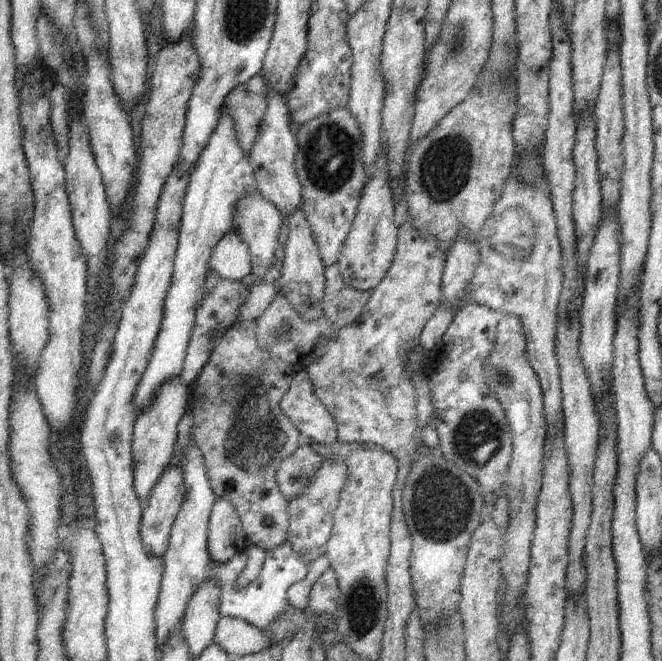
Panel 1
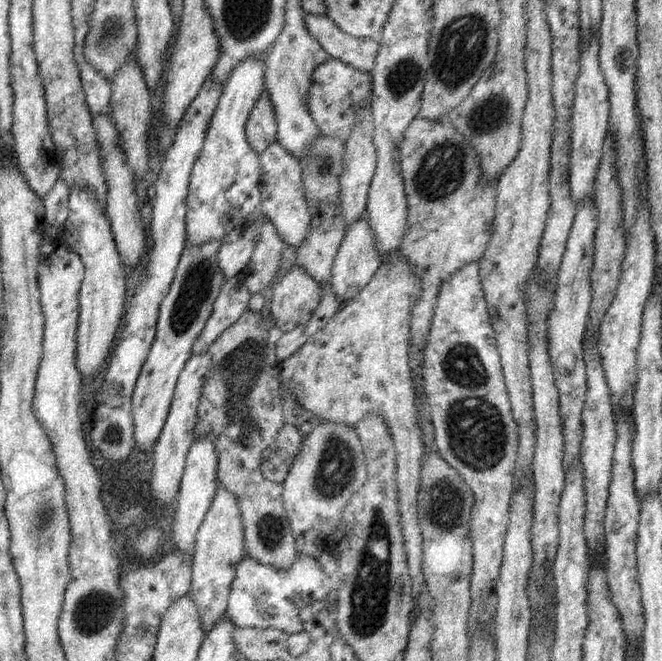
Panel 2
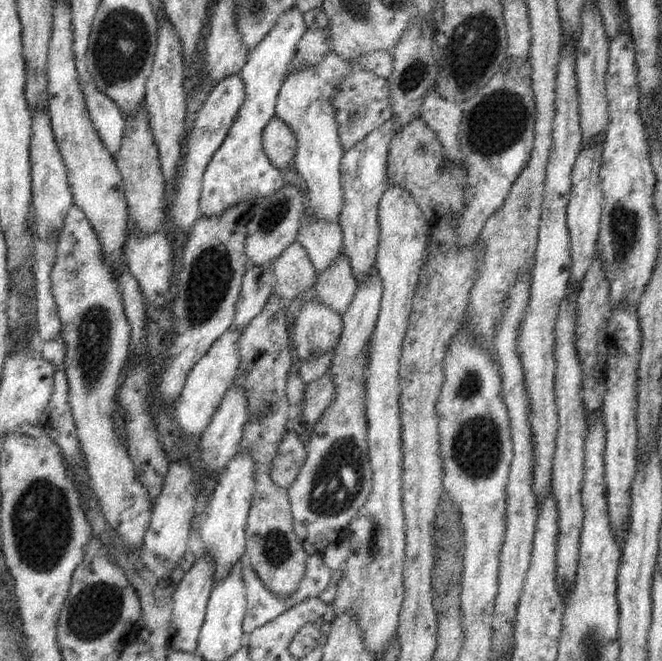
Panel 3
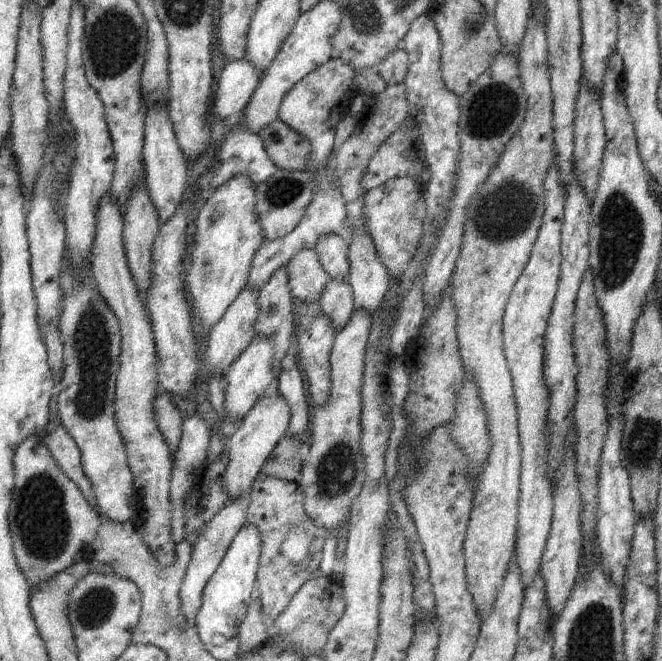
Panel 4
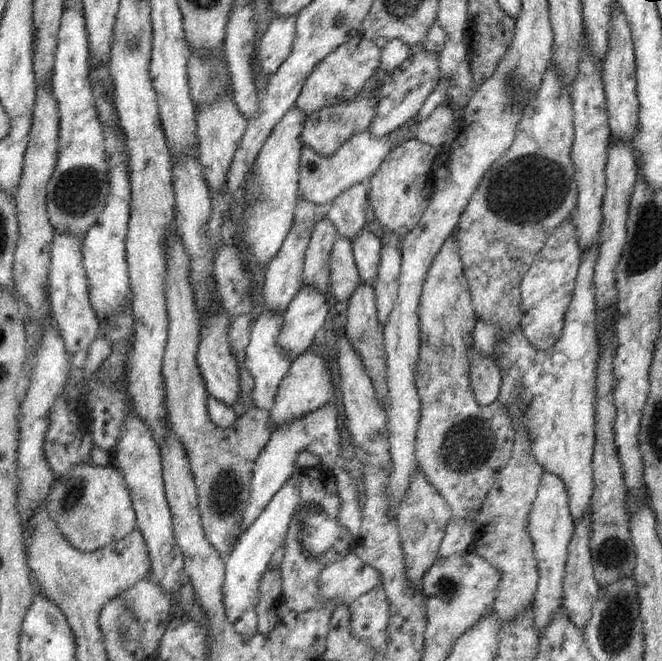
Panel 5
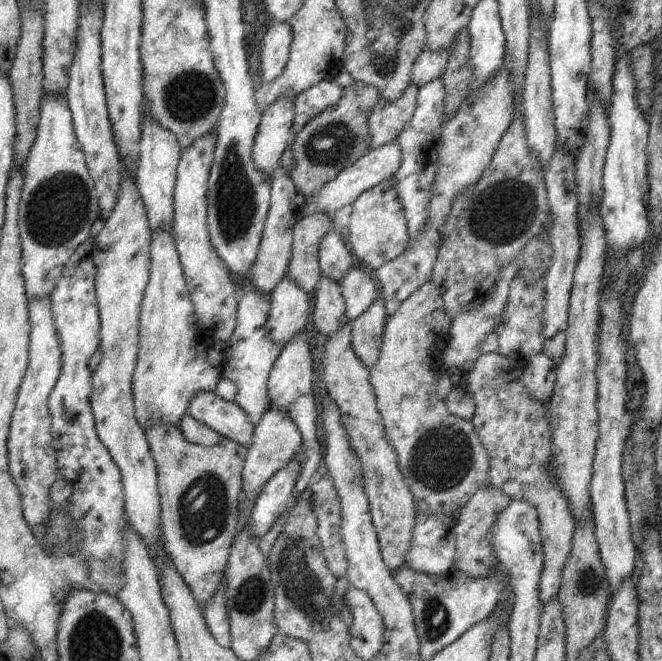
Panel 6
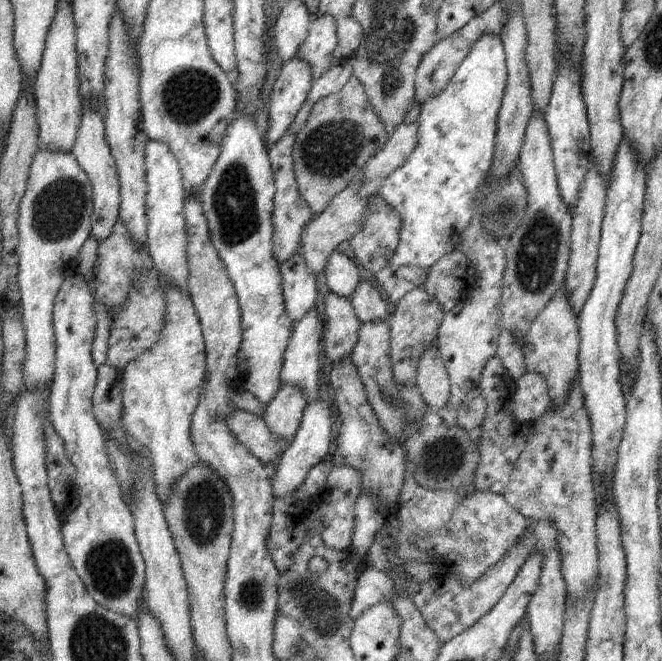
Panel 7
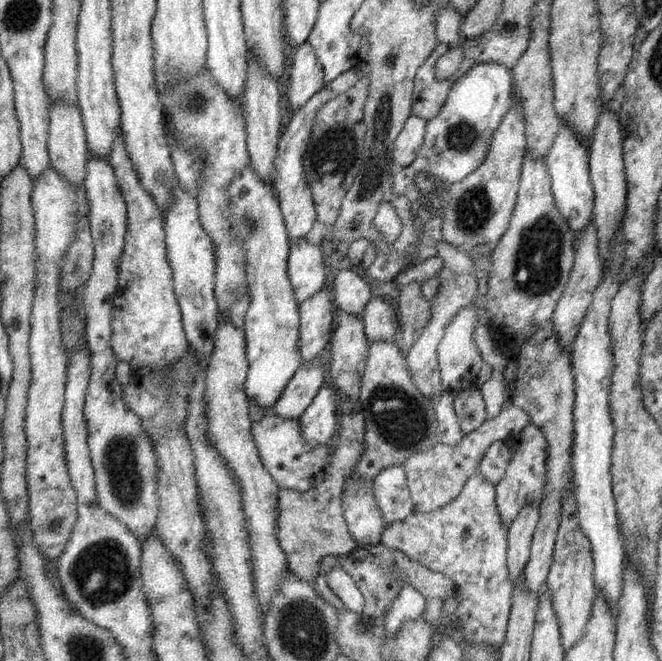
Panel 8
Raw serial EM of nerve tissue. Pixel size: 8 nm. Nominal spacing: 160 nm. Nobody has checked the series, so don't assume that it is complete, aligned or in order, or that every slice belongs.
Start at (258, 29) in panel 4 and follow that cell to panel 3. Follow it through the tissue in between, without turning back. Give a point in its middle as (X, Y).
(240, 172)

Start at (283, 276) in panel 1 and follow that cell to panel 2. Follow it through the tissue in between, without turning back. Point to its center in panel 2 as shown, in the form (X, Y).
(296, 298)

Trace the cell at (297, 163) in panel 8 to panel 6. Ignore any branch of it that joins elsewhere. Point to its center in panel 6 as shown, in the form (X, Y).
(289, 205)

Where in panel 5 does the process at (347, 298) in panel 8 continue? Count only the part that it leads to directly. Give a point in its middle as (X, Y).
(349, 212)

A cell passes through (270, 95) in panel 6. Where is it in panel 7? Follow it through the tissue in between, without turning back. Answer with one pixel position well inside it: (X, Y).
(319, 50)

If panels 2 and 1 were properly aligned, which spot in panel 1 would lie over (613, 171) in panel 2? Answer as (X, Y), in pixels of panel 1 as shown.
(608, 169)

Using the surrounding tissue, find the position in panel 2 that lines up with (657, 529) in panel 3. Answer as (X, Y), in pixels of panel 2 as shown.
(655, 516)

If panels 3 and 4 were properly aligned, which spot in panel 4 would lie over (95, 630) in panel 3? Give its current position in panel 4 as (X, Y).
(97, 626)

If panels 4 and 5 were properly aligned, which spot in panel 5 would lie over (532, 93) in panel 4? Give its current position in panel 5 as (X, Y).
(558, 77)

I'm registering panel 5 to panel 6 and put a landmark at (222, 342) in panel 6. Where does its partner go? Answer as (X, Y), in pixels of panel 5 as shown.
(251, 326)

